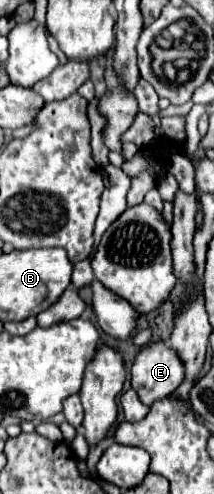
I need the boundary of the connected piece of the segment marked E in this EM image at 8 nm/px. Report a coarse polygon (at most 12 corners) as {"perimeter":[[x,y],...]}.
{"perimeter":[[164,341],[132,365],[132,389],[144,405],[182,383],[182,361]]}

